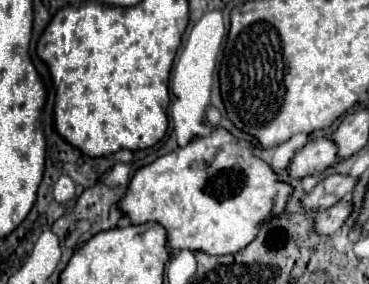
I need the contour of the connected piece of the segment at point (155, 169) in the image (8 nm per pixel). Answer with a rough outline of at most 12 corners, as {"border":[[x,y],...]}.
{"border":[[212,128],[140,168],[122,200],[174,250],[222,256],[294,188]]}

